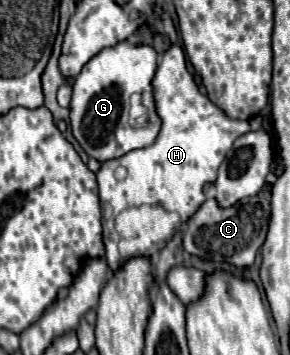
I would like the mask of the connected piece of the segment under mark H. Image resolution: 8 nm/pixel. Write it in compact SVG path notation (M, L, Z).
M172 44L160 58L156 76L152 80L152 88L154 88L154 102L156 102L156 112L162 120L162 128L154 140L154 144L146 146L146 148L138 148L132 150L120 158L114 160L106 160L102 162L100 170L98 170L98 186L100 186L100 204L102 204L102 226L104 226L104 246L106 246L106 260L110 270L118 270L126 258L118 252L118 234L114 230L114 218L132 206L142 206L142 204L158 204L168 212L176 212L180 216L182 222L186 222L198 208L200 204L206 200L204 198L204 184L214 184L216 174L218 174L218 166L222 164L226 152L232 148L234 140L242 134L246 134L250 130L250 124L246 120L234 120L228 118L216 104L210 102L208 96L204 96L192 74L186 68L186 56L180 44Z

